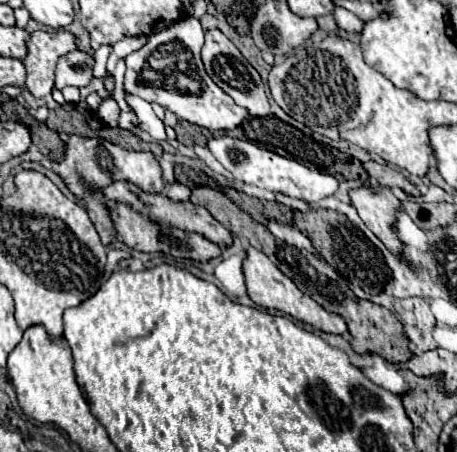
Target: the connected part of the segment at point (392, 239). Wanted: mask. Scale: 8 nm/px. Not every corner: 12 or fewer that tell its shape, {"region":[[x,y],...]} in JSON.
{"region":[[389,188],[349,192],[371,232],[395,254],[399,198]]}

